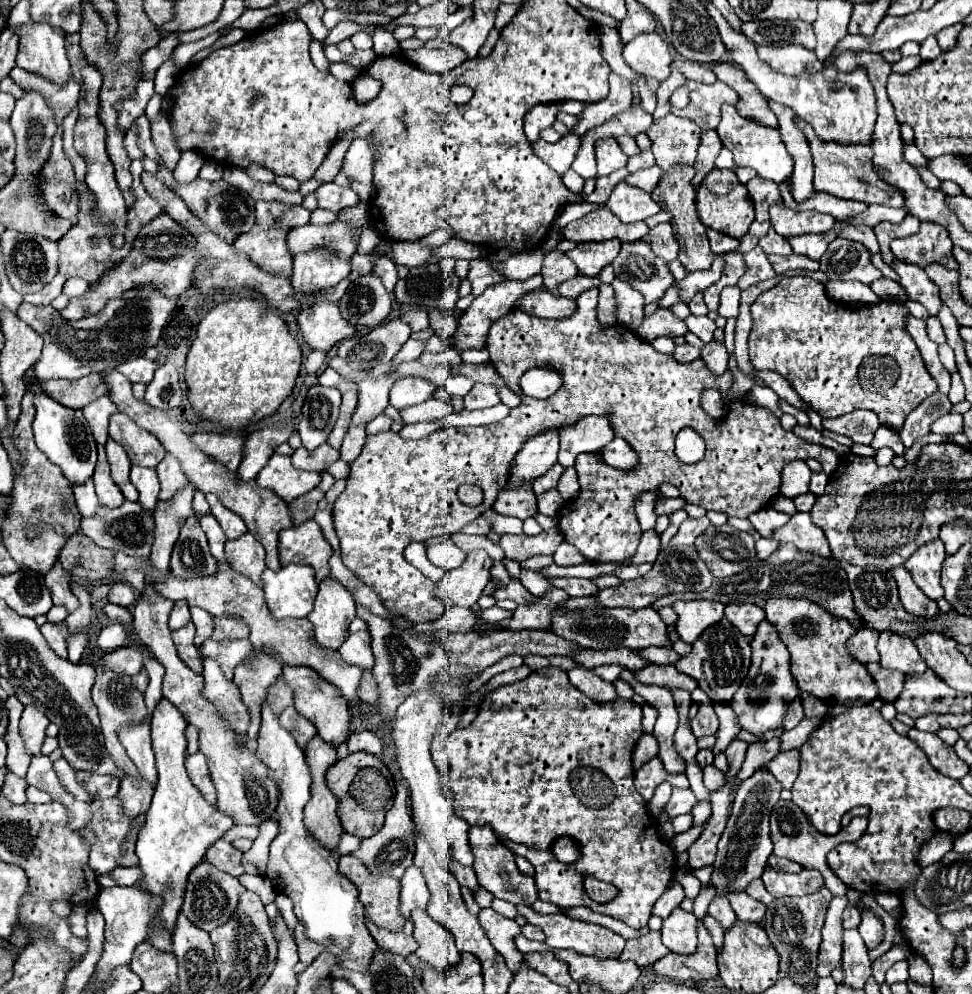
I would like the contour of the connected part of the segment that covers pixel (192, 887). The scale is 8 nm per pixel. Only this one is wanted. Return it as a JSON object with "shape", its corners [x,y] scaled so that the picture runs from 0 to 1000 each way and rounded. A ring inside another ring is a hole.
{"shape":[[[206,867],[193,881],[191,903],[189,903],[189,909],[187,909],[187,918],[206,936],[218,938],[222,932],[228,932],[230,928],[235,928],[235,924],[239,924],[239,920],[243,915],[245,901],[251,895],[253,893],[245,887],[245,883],[241,883],[241,881],[237,881],[233,877],[226,877],[216,867]]]}

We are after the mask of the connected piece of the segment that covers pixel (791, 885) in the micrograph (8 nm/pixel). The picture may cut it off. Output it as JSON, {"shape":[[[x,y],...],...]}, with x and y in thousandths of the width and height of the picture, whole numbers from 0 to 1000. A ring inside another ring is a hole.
{"shape":[[[792,871],[786,875],[784,887],[796,903],[829,901],[829,899],[837,899],[840,895],[848,891],[846,879],[842,875],[825,875],[823,879],[807,879]]]}

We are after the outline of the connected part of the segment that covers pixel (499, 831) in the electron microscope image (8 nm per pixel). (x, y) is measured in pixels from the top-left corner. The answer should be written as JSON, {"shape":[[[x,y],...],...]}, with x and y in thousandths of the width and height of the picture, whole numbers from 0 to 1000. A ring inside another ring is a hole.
{"shape":[[[558,672],[553,676],[547,676],[541,684],[523,688],[523,690],[514,690],[508,696],[502,698],[502,702],[498,704],[490,724],[481,730],[481,732],[469,732],[461,742],[459,742],[459,759],[463,763],[463,795],[465,795],[465,811],[469,821],[473,821],[475,825],[479,825],[484,831],[498,831],[504,829],[506,837],[510,839],[510,843],[514,843],[514,847],[519,847],[529,859],[539,861],[551,875],[549,879],[549,887],[551,887],[551,895],[553,895],[553,903],[560,907],[568,907],[574,913],[593,913],[593,911],[603,911],[611,918],[630,922],[634,926],[640,926],[642,930],[650,932],[650,934],[663,934],[671,922],[671,911],[675,909],[675,905],[685,897],[685,893],[691,887],[691,877],[695,875],[695,861],[689,853],[687,847],[683,847],[677,839],[677,827],[671,825],[671,821],[665,815],[665,805],[654,797],[652,793],[652,773],[650,773],[650,755],[656,746],[656,742],[663,738],[660,734],[660,710],[654,708],[652,704],[642,704],[642,702],[634,702],[630,706],[613,706],[609,702],[605,702],[603,698],[599,698],[595,692],[591,692],[582,680],[580,674],[576,672]],[[584,841],[588,845],[593,845],[599,853],[599,861],[595,863],[593,869],[580,869],[576,867],[570,857],[568,851],[574,843]],[[609,881],[615,883],[619,887],[628,887],[632,889],[638,899],[632,907],[628,909],[613,909],[611,905],[605,903],[603,895],[601,895],[601,883]]]}

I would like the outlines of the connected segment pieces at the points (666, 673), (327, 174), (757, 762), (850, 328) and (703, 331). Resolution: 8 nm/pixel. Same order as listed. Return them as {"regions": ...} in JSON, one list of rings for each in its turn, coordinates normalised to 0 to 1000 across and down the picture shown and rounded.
{"regions":[[[[665,670],[658,676],[652,676],[654,684],[665,686],[665,688],[677,688],[683,690],[687,694],[714,694],[716,692],[716,684],[708,682],[706,678],[698,676],[695,670]]],[[[352,141],[352,143],[346,143],[342,147],[342,151],[335,157],[335,161],[329,165],[329,169],[323,175],[323,179],[327,183],[331,183],[331,185],[333,183],[344,183],[346,175],[350,173],[350,167],[352,167],[352,161],[354,161],[354,155],[356,155],[358,147],[360,147],[360,141]]],[[[796,741],[793,744],[788,744],[784,746],[775,746],[771,749],[767,757],[766,765],[753,790],[751,813],[753,813],[757,797],[763,786],[772,782],[780,772],[794,765],[794,763],[796,763],[796,761],[798,761],[798,759],[800,759],[801,757],[801,741]]],[[[813,278],[782,296],[772,314],[776,326],[770,348],[776,370],[805,376],[846,421],[891,410],[903,416],[907,429],[926,433],[932,419],[965,392],[932,332],[932,308],[912,304],[893,312],[864,308],[850,298],[842,282]]],[[[710,316],[704,324],[706,324],[708,332],[712,336],[716,336],[724,346],[728,346],[733,342],[733,336],[737,332],[737,326],[728,318],[714,318],[714,316]]]]}

